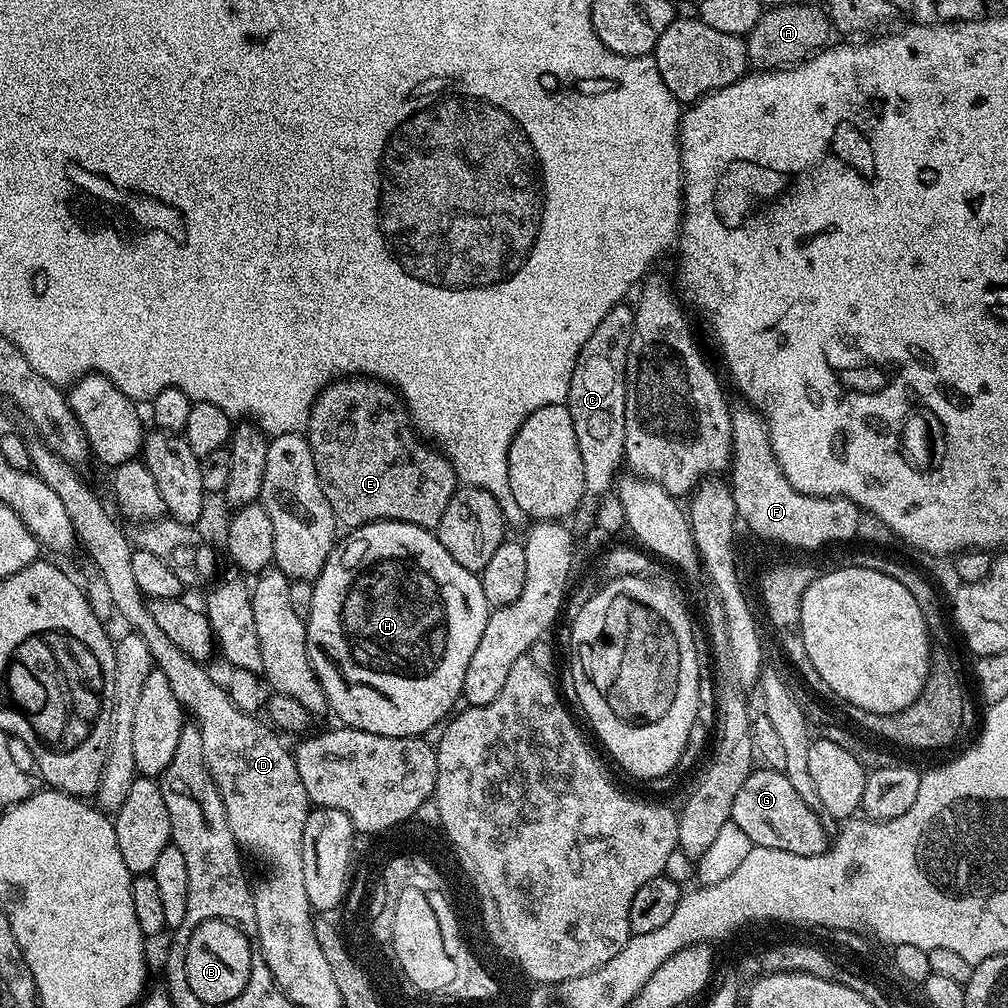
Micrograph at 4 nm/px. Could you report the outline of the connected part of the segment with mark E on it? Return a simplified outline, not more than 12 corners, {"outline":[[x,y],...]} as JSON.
{"outline":[[333,380],[306,429],[337,525],[434,530],[458,481],[400,393]]}

